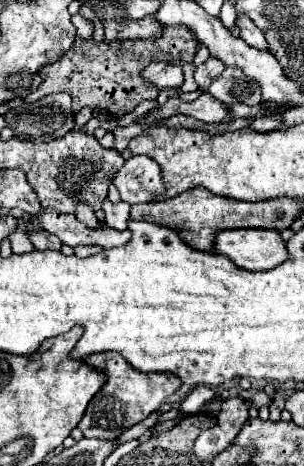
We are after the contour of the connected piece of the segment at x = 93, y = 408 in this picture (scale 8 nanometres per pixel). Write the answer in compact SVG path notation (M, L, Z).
M94 353L86 359L88 365L100 369L106 373L108 381L106 385L96 393L92 399L92 405L88 405L78 429L84 433L84 437L96 437L96 439L116 439L124 429L144 421L150 413L154 413L166 399L172 395L182 381L174 377L172 373L142 373L136 371L120 353Z

